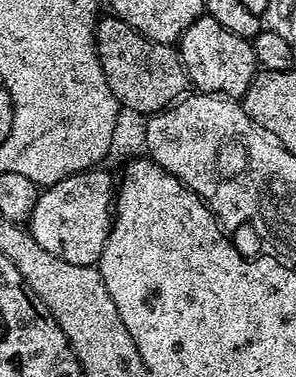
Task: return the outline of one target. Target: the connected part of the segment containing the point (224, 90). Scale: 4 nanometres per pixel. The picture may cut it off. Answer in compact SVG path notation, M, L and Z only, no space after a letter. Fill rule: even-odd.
M208 16L197 18L181 34L179 53L181 63L189 73L190 83L203 94L220 94L222 98L234 100L244 99L253 78L259 73L252 41L243 36L235 36L235 32L223 28L219 20Z

